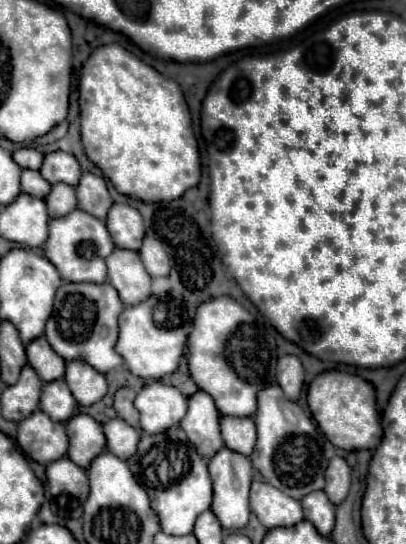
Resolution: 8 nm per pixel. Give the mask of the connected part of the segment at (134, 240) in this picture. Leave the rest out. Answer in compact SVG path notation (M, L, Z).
M115 203L109 209L105 223L117 247L131 249L131 251L141 249L145 229L143 229L143 217L137 209L133 209L127 203Z

